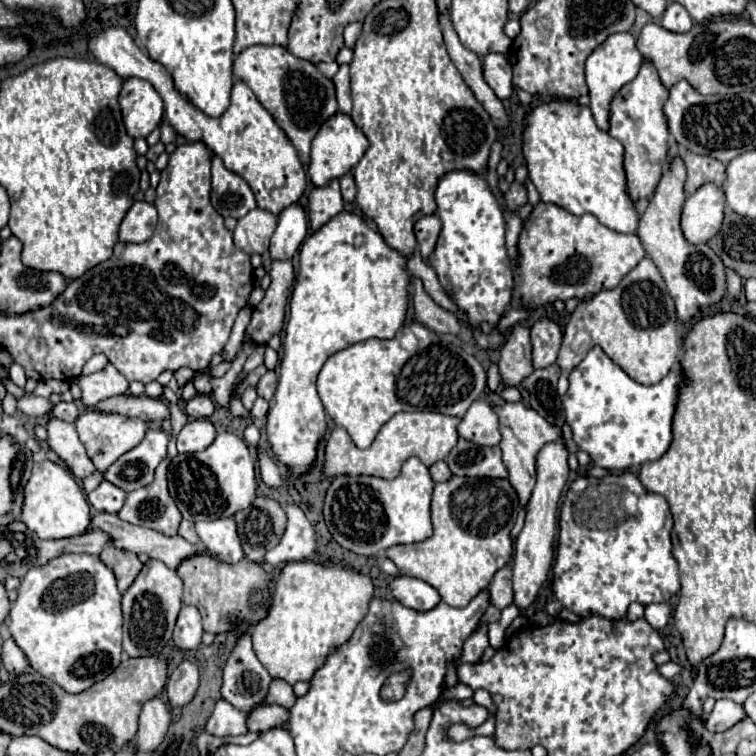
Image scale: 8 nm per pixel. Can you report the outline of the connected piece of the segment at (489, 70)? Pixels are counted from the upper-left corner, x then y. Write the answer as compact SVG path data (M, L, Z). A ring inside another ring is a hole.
M488 52L482 58L482 76L500 100L512 96L512 70L506 54Z

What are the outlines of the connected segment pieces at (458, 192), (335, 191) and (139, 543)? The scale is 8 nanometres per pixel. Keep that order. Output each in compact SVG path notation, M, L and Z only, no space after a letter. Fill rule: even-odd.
M454 170L440 178L436 203L442 229L430 264L436 268L448 296L466 312L472 324L496 324L510 304L514 286L514 274L504 244L506 224L502 222L502 210L484 176L468 170Z
M330 180L326 186L312 188L308 196L308 218L312 230L318 230L324 226L332 216L336 216L342 210L344 202L340 196L338 180Z
M98 512L90 518L90 526L88 526L88 532L94 532L94 530L102 530L110 536L110 544L114 548L120 548L120 550L128 550L128 552L134 552L134 554L148 554L150 558L156 558L156 560L162 560L168 568L176 570L180 560L188 558L188 556L194 556L196 552L206 552L204 548L200 546L194 546L194 544L188 544L184 538L180 536L164 536L156 530L150 530L150 528L142 528L142 526L134 526L134 524L128 524L124 520L120 520L116 514L108 514L108 512Z

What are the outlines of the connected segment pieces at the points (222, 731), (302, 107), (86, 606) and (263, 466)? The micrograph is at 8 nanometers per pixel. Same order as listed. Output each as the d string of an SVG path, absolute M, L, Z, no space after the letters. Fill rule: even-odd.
M218 700L214 706L212 716L206 722L206 732L214 736L238 736L246 734L246 724L244 720L248 718L248 712L240 712L234 706L230 706L224 700Z
M250 46L242 50L234 58L232 74L256 94L258 102L272 114L296 148L300 162L306 166L310 162L310 144L318 128L338 110L332 80L328 80L312 62L294 56L284 46Z
M62 554L26 572L6 626L36 672L78 694L120 664L120 598L112 570L98 556Z
M268 454L260 456L260 476L262 476L264 484L270 488L280 488L282 484L286 484L280 470L276 468L276 464L272 462L272 458Z

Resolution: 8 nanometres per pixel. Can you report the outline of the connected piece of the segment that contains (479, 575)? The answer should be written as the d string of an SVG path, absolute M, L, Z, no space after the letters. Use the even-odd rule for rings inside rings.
M452 476L446 482L438 482L434 484L432 504L430 504L434 534L424 542L408 546L392 546L386 550L386 556L398 566L400 574L420 578L430 586L434 586L440 592L442 602L446 602L448 606L466 606L480 590L484 590L492 582L494 574L512 560L514 542L510 540L510 530L518 516L516 500L518 496L510 486L510 482L500 478L494 480L494 478Z

